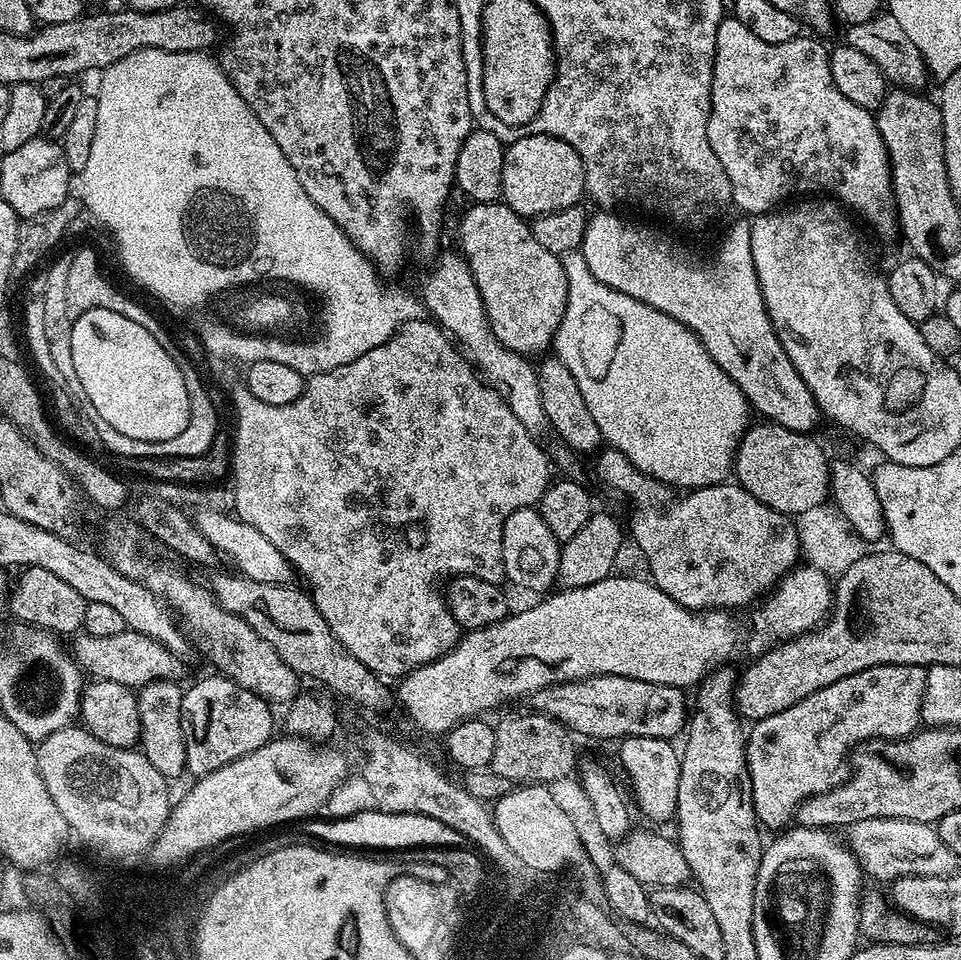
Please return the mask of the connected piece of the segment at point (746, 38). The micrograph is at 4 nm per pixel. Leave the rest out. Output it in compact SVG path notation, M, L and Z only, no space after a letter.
M725 18L718 26L716 35L716 57L712 71L712 109L708 123L708 137L710 148L718 154L718 162L722 162L722 170L726 170L726 178L732 183L732 204L740 207L744 214L759 214L771 212L777 206L783 205L789 198L799 197L801 194L827 194L835 198L845 209L857 212L882 239L888 240L897 235L898 221L896 219L896 199L892 193L892 167L888 161L886 142L882 142L882 134L878 134L878 126L873 113L862 106L854 106L838 86L834 86L834 78L830 78L829 49L823 48L816 40L811 40L807 34L795 36L790 42L767 44L755 34L750 34L746 26L735 18Z

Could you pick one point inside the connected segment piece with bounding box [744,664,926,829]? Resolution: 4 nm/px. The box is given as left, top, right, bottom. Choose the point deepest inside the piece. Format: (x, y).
(798, 753)

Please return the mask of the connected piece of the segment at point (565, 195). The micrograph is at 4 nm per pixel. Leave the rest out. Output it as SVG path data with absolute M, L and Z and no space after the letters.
M534 134L511 141L504 150L502 200L519 216L531 218L580 204L586 196L582 158L566 142Z

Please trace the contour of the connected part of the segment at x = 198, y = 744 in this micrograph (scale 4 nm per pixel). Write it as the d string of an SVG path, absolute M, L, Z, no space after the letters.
M211 674L185 691L182 730L186 738L186 769L199 778L258 750L273 739L272 712L268 701L238 686L223 674Z

